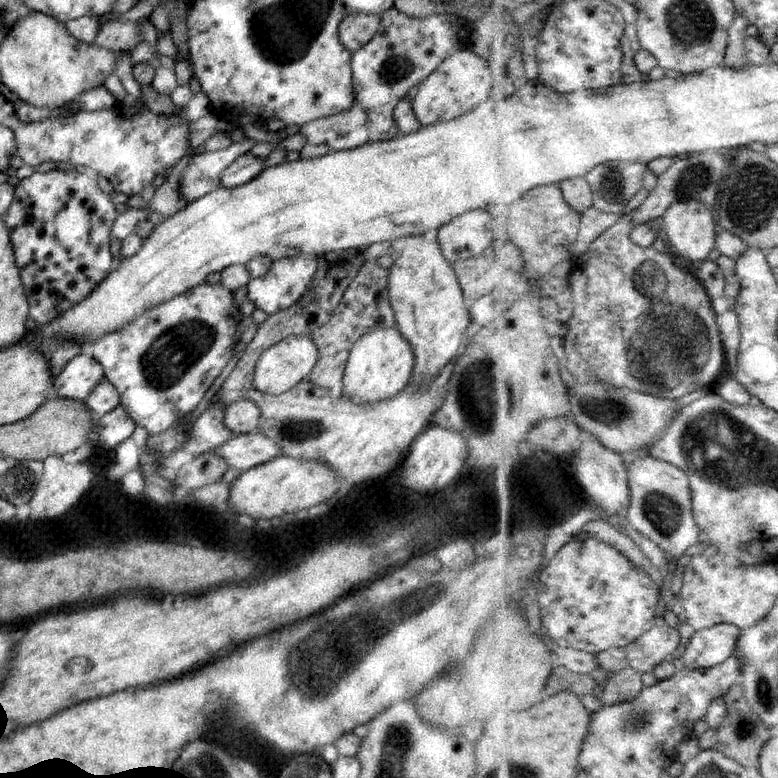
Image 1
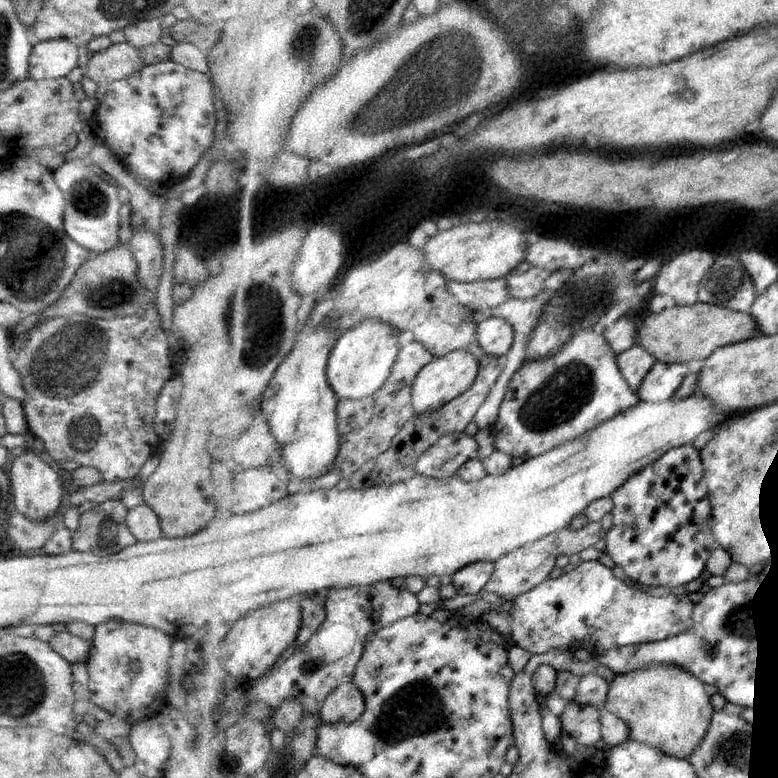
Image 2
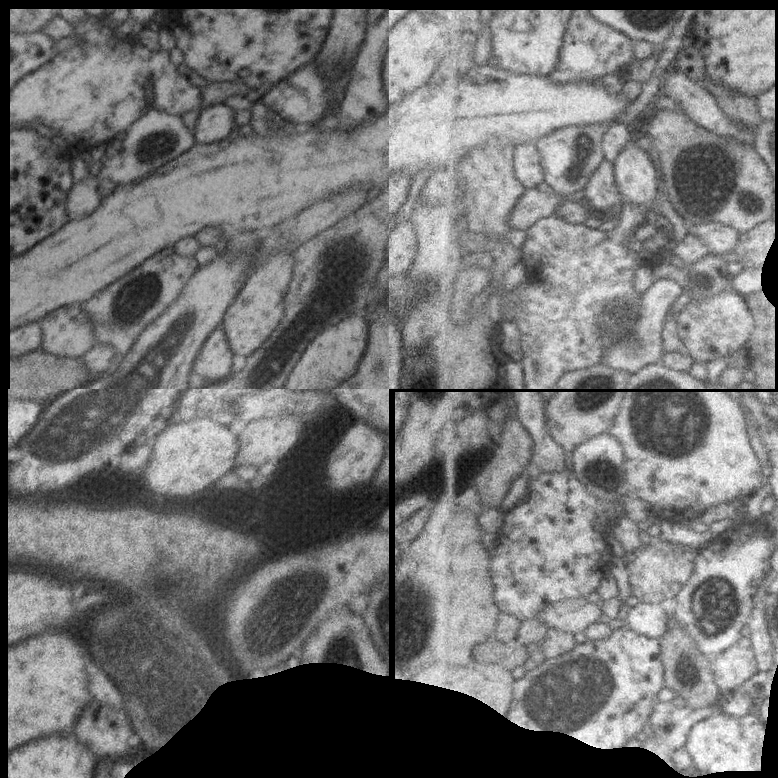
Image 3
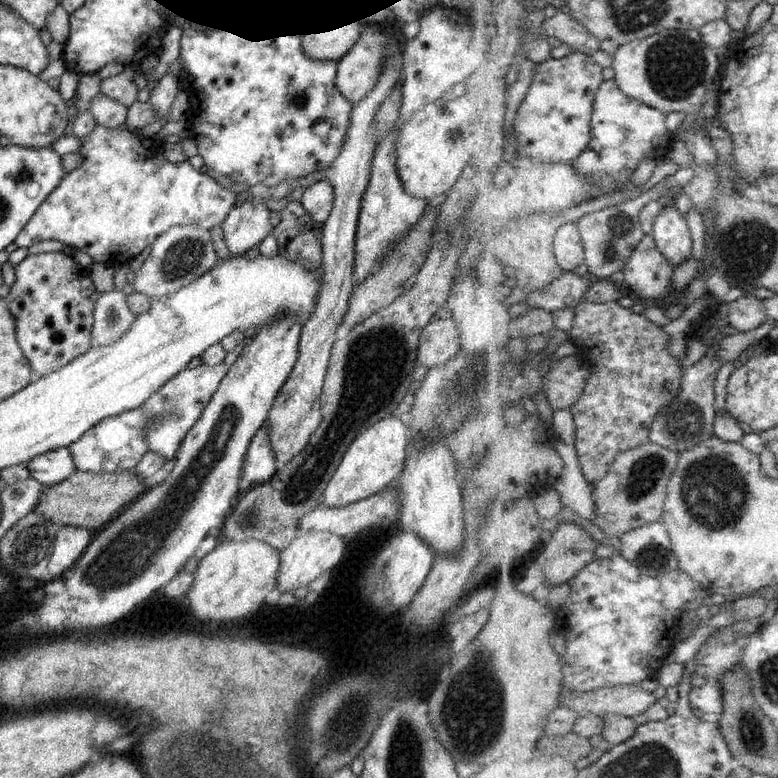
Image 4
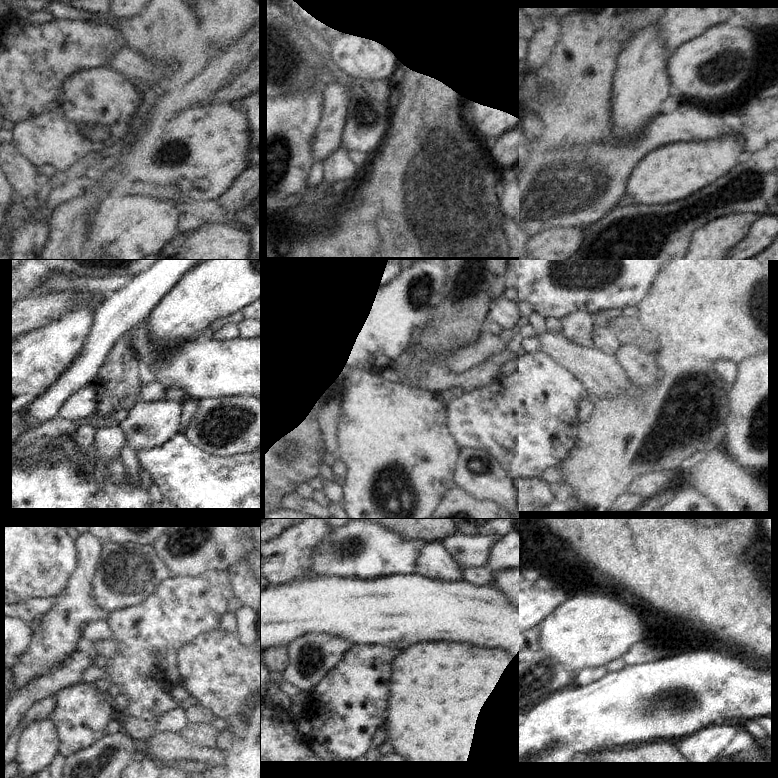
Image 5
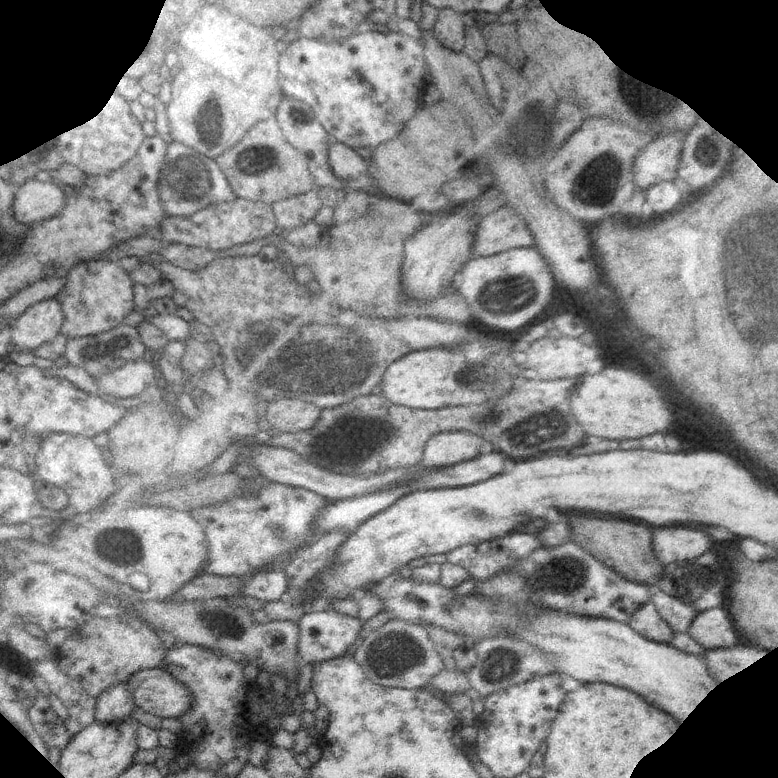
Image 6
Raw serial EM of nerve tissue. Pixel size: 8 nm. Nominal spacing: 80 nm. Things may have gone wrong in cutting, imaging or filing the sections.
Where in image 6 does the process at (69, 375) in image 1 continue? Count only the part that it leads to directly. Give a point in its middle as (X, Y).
(647, 622)

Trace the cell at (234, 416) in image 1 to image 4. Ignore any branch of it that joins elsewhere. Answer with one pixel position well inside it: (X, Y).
(259, 466)

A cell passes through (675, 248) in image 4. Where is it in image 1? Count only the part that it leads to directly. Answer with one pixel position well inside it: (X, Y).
(692, 231)

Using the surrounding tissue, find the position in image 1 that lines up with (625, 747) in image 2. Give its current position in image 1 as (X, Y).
(79, 9)

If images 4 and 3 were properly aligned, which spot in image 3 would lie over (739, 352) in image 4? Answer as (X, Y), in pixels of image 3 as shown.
(692, 282)

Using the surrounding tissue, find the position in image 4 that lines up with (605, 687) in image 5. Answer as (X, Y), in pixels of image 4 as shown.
(185, 544)

